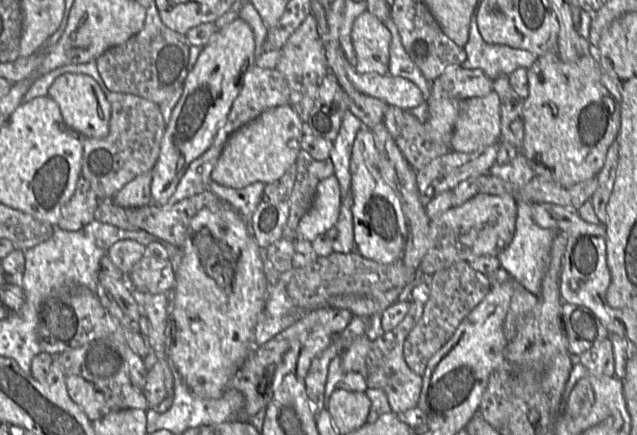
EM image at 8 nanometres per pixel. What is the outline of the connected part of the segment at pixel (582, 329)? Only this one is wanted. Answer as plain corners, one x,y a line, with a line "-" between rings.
564,303
561,320
567,339
568,351
577,358
596,342
608,339
610,333
588,308

